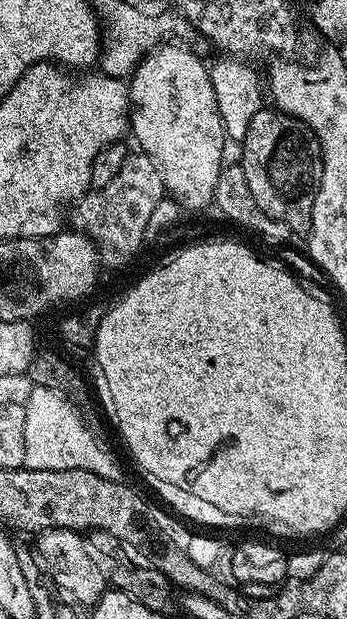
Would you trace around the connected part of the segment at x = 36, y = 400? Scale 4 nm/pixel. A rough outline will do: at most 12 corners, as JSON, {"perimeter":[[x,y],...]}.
{"perimeter":[[29,389],[24,465],[119,479],[73,400]]}

